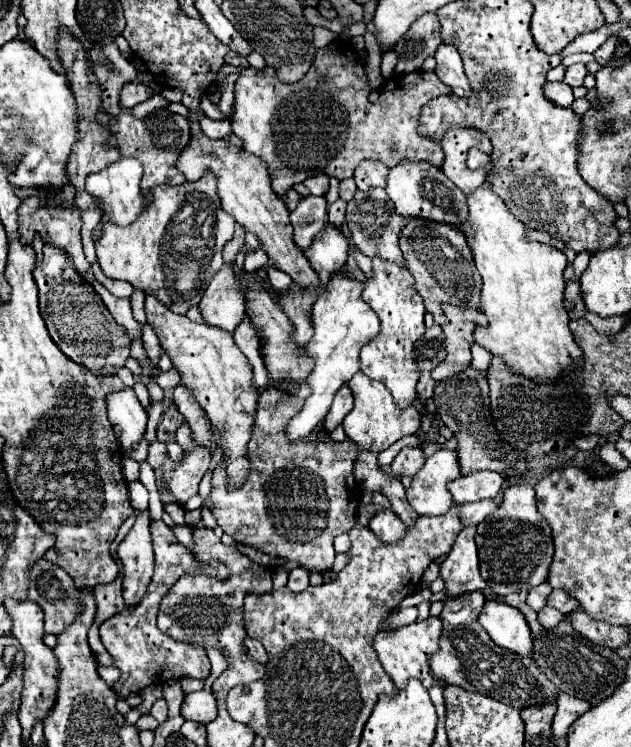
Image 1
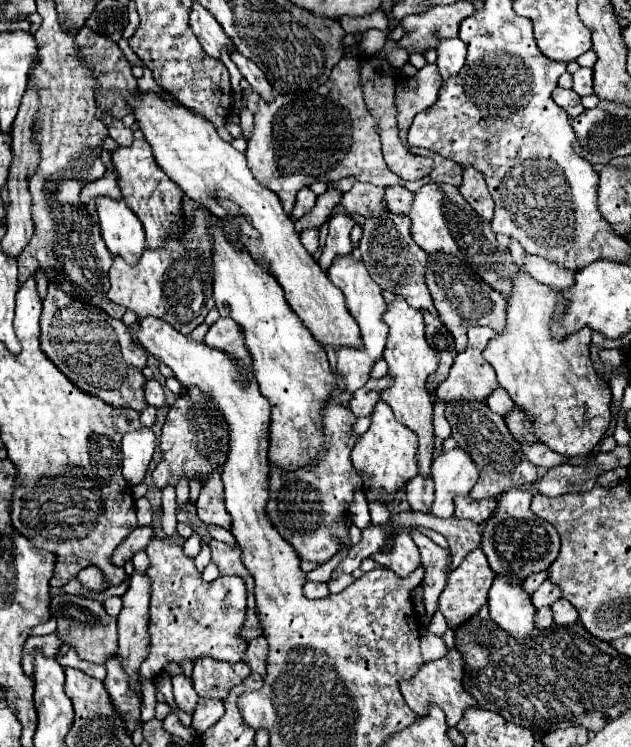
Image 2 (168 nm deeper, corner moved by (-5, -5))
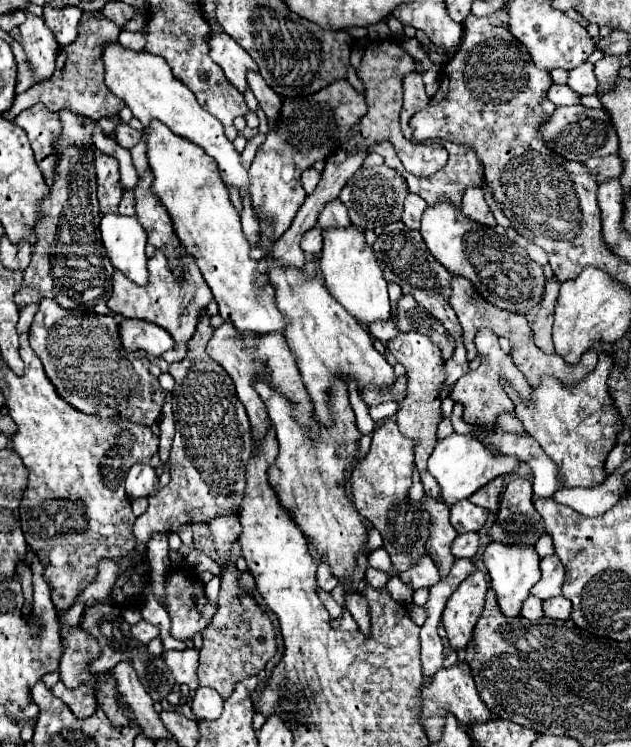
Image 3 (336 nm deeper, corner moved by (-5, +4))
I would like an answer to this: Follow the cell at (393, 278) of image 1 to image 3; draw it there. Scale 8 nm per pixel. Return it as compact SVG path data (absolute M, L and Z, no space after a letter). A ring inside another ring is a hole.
M399 333L395 339L391 339L387 343L387 349L407 369L407 377L409 377L407 397L399 403L399 413L397 413L399 431L415 443L415 465L421 473L421 483L425 487L425 493L429 497L441 501L439 485L427 471L427 459L433 453L435 443L437 443L437 425L443 419L439 393L441 393L441 385L445 381L445 367L443 367L441 351L437 349L437 345L431 343L431 339L427 339L425 335L417 335L417 333Z

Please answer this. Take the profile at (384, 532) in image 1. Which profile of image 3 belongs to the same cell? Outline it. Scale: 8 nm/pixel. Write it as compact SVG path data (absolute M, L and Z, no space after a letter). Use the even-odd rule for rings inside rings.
M425 555L425 557L421 557L419 563L415 563L411 569L403 571L403 573L399 575L399 579L401 579L403 583L411 585L413 591L417 591L417 589L423 589L423 587L425 587L425 589L433 587L433 583L437 583L441 577L439 577L439 571L437 571L435 563L431 561L431 557Z

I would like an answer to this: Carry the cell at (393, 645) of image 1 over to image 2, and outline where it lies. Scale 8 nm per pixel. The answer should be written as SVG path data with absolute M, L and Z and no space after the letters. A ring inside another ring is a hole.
M449 648L447 654L439 660L431 660L431 662L425 662L415 676L411 676L409 680L401 680L401 692L405 696L405 702L409 704L409 708L417 714L417 716L425 716L427 712L427 704L437 704L445 716L447 716L447 726L453 728L463 712L469 708L469 706L477 706L473 696L465 692L463 684L461 684L461 678L463 678L463 658L459 654L459 650L455 648Z

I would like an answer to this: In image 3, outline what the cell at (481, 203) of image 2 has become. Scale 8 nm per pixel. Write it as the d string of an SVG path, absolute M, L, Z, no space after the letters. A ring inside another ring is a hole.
M471 187L465 191L463 195L463 207L461 207L463 215L471 221L477 221L481 225L487 225L487 227L495 227L495 217L489 209L489 205L485 203L485 197L483 197L483 189L481 187Z

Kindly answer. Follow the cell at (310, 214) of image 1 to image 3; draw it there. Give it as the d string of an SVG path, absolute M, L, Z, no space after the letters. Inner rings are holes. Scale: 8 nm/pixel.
M313 227L311 231L307 231L301 239L301 249L309 255L315 255L323 249L323 237L321 237L321 229Z

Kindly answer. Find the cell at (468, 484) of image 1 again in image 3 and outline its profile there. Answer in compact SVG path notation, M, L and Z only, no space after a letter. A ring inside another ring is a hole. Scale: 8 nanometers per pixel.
M459 501L455 505L451 505L451 523L455 527L457 533L477 533L489 519L489 513L473 503Z

